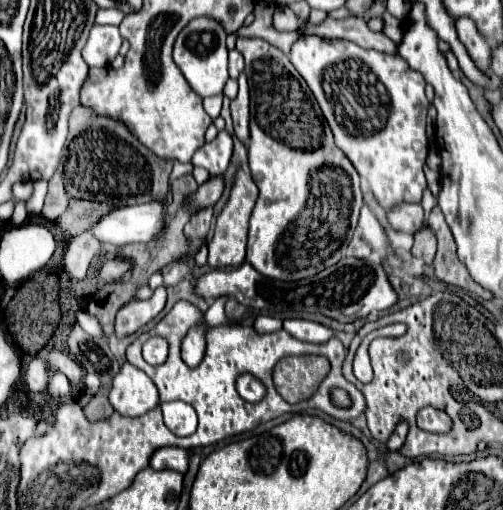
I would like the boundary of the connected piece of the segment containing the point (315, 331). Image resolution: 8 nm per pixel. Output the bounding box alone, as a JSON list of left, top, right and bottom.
[283,320,334,342]

